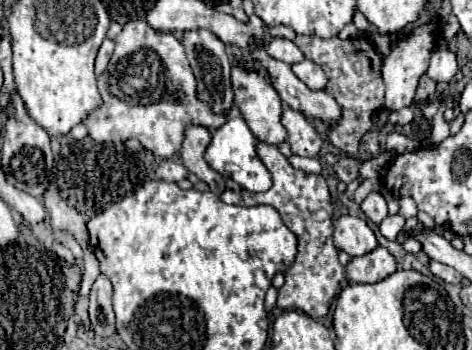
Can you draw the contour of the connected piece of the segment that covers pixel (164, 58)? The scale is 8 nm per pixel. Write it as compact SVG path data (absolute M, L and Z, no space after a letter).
M128 22L116 38L116 50L104 74L98 76L98 90L104 104L94 110L84 124L96 142L118 142L136 138L140 144L160 158L172 158L180 152L184 130L188 126L204 126L218 130L232 110L216 114L208 102L200 100L196 78L188 66L188 58L180 40L168 32L156 32L146 22Z

